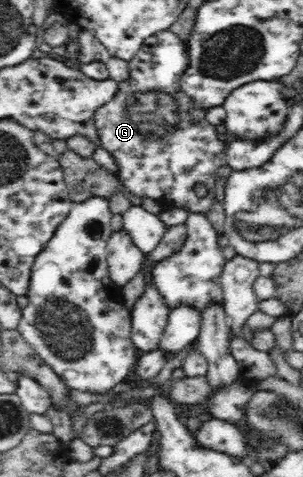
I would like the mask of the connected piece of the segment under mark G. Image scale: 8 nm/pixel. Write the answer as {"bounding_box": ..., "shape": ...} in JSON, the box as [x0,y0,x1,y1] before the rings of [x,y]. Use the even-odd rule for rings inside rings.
{"bounding_box":[93,30,227,214],"shape":[[[165,30],[149,36],[135,58],[129,61],[129,80],[118,83],[115,98],[95,110],[93,121],[99,132],[100,145],[115,159],[118,170],[116,179],[121,187],[142,198],[186,208],[191,213],[207,214],[216,198],[215,172],[227,162],[227,144],[218,138],[216,126],[207,122],[206,112],[180,90],[179,80],[189,64],[188,47],[174,32]],[[197,184],[207,187],[208,194],[204,198],[197,197]]]}

